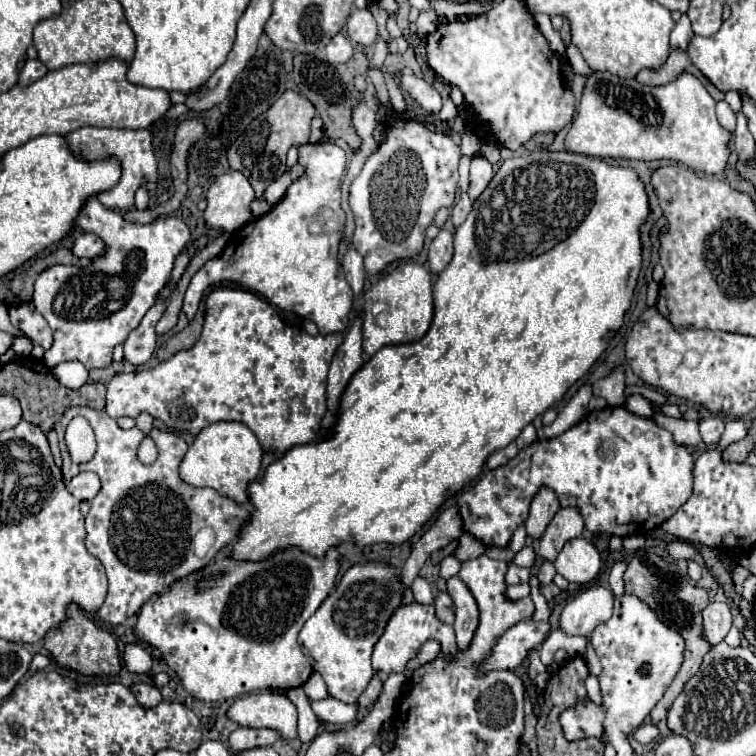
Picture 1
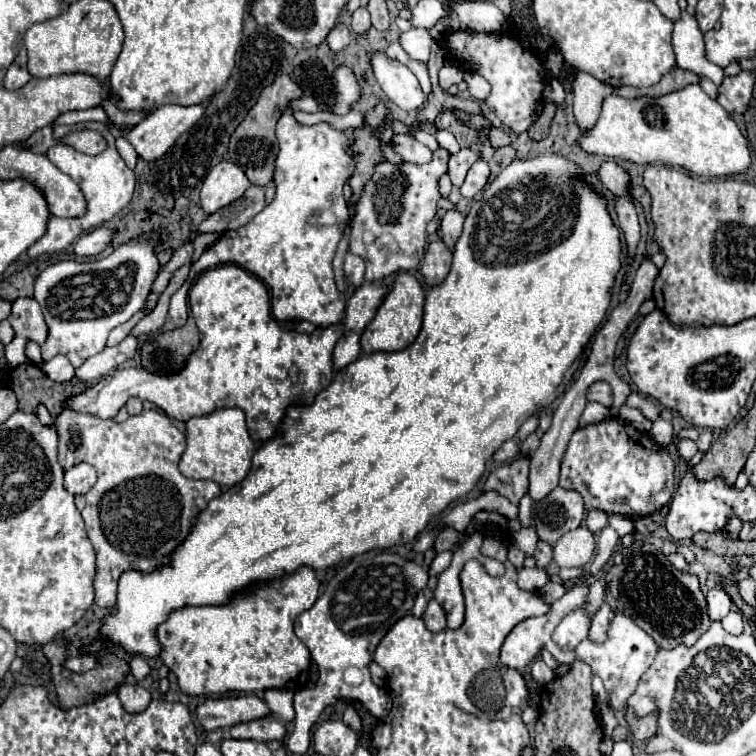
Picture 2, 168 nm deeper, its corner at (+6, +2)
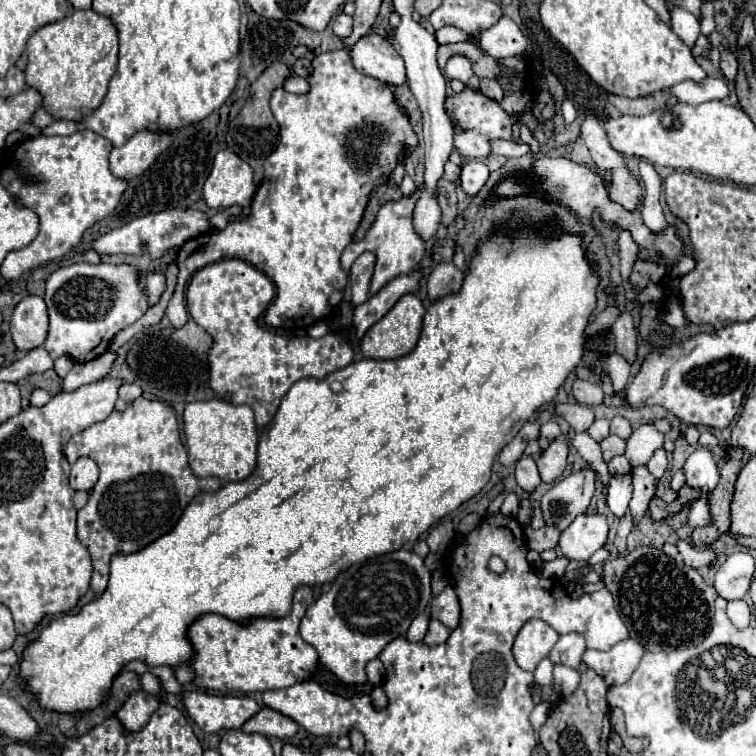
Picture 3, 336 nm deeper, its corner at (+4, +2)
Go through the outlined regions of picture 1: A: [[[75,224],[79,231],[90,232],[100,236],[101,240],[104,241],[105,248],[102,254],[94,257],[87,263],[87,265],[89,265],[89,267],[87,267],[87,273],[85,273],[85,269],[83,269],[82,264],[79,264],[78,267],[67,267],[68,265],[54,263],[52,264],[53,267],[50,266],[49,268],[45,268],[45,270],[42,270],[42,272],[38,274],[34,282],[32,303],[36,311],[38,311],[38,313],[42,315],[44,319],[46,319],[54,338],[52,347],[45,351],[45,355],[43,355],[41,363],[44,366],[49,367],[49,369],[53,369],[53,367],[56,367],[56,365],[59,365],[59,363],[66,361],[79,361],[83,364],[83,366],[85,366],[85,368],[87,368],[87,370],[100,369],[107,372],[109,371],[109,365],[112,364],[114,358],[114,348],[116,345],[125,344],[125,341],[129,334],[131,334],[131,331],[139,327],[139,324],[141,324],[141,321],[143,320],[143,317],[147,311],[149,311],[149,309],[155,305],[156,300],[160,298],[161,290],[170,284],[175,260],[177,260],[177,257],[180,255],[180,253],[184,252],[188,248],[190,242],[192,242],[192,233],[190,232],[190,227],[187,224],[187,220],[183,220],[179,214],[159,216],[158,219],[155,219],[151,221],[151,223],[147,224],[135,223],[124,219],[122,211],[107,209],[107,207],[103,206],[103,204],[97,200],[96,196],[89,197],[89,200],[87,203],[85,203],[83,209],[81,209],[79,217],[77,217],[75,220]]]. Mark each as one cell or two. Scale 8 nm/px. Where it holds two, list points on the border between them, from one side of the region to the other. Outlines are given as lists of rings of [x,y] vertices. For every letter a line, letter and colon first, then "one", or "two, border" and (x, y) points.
A: one

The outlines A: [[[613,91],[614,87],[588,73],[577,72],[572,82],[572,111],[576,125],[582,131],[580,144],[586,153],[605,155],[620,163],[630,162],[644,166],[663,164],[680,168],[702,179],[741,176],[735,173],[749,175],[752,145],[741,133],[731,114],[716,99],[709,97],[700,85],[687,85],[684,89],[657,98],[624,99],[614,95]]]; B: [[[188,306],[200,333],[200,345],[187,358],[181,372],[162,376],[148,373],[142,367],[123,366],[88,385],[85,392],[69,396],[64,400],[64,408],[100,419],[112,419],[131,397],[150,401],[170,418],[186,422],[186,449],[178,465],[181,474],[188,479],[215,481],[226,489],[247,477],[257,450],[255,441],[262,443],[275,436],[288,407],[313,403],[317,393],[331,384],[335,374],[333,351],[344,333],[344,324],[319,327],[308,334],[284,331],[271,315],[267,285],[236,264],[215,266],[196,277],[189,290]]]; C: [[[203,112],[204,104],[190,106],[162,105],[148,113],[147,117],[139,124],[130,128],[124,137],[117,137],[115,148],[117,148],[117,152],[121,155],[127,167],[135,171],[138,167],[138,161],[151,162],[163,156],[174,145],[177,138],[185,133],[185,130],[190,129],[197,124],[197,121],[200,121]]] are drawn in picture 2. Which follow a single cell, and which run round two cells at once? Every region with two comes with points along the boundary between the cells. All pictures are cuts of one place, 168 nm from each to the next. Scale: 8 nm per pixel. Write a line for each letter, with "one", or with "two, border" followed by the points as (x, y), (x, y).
A: two, border (612, 94), (601, 103), (601, 110), (596, 122), (582, 134)
B: two, border (185, 421), (215, 408), (236, 406), (243, 411), (246, 428), (254, 441)
C: two, border (123, 137), (133, 147), (137, 161)

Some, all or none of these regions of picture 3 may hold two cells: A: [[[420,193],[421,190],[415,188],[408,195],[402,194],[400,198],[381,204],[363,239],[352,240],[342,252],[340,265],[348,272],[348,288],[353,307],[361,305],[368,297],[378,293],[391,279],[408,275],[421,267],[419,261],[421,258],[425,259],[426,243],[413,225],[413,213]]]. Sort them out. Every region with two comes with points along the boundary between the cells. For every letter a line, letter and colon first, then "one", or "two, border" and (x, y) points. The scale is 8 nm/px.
A: two, border (348, 271), (349, 266), (363, 252), (370, 252), (374, 256), (369, 281), (370, 295)

